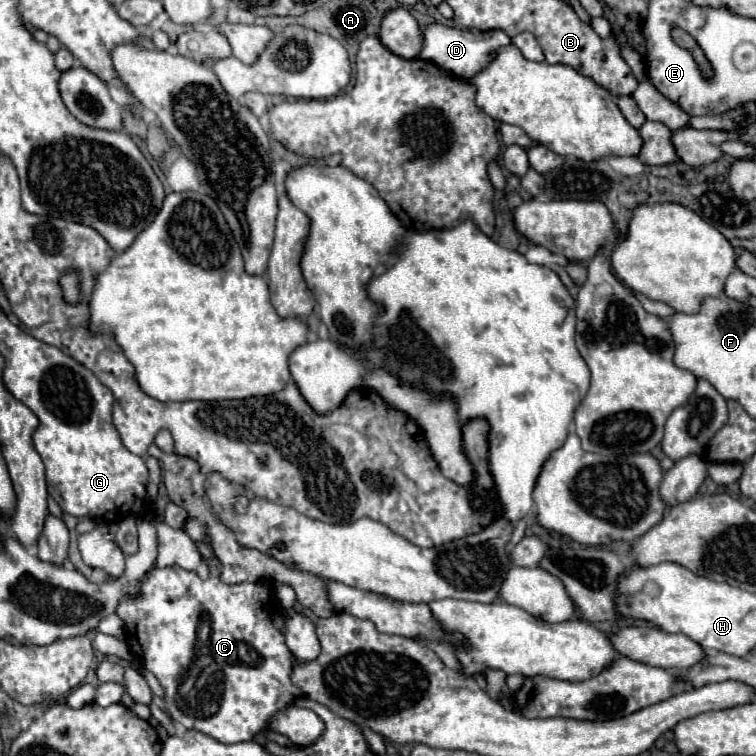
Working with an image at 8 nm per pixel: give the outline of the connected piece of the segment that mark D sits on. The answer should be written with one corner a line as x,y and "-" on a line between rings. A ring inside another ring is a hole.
432,23
432,25
424,27
424,47
422,47
420,57
426,61
432,61
434,65
442,67
444,71
470,79
470,77
478,75
482,69
486,69
490,65
490,61
496,57
496,51
506,45
510,45
510,37
500,29
474,33
468,29
444,27
440,23

